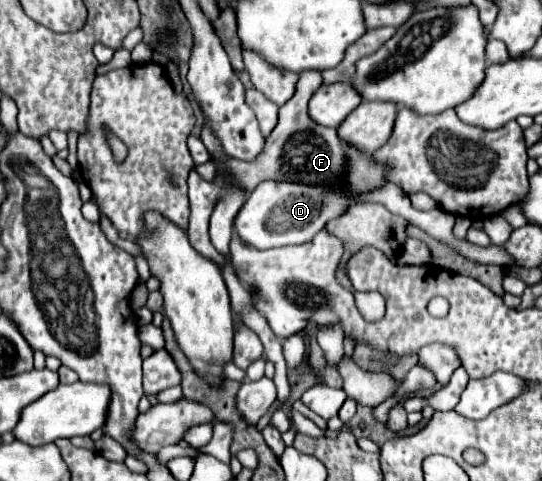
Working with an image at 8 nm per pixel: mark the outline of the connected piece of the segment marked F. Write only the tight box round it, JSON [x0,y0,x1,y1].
[217,71,345,193]

